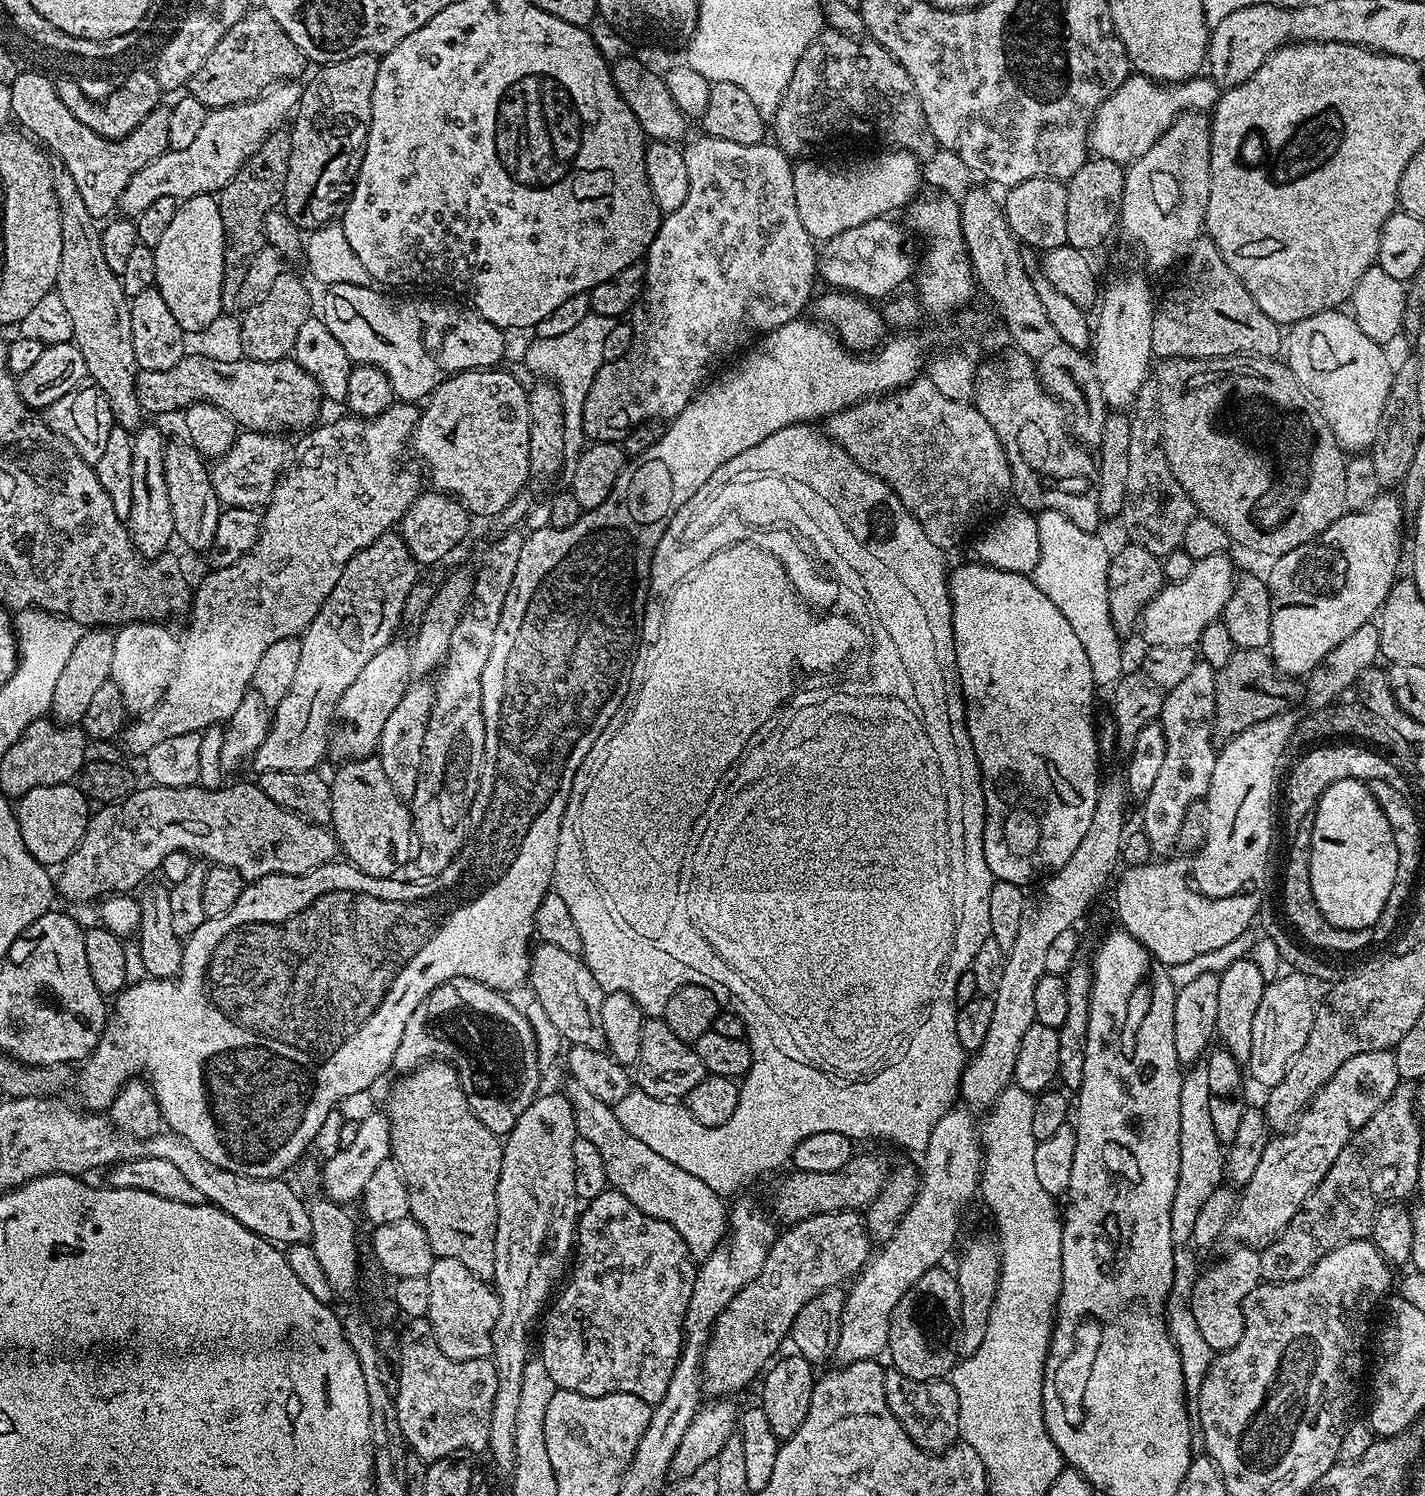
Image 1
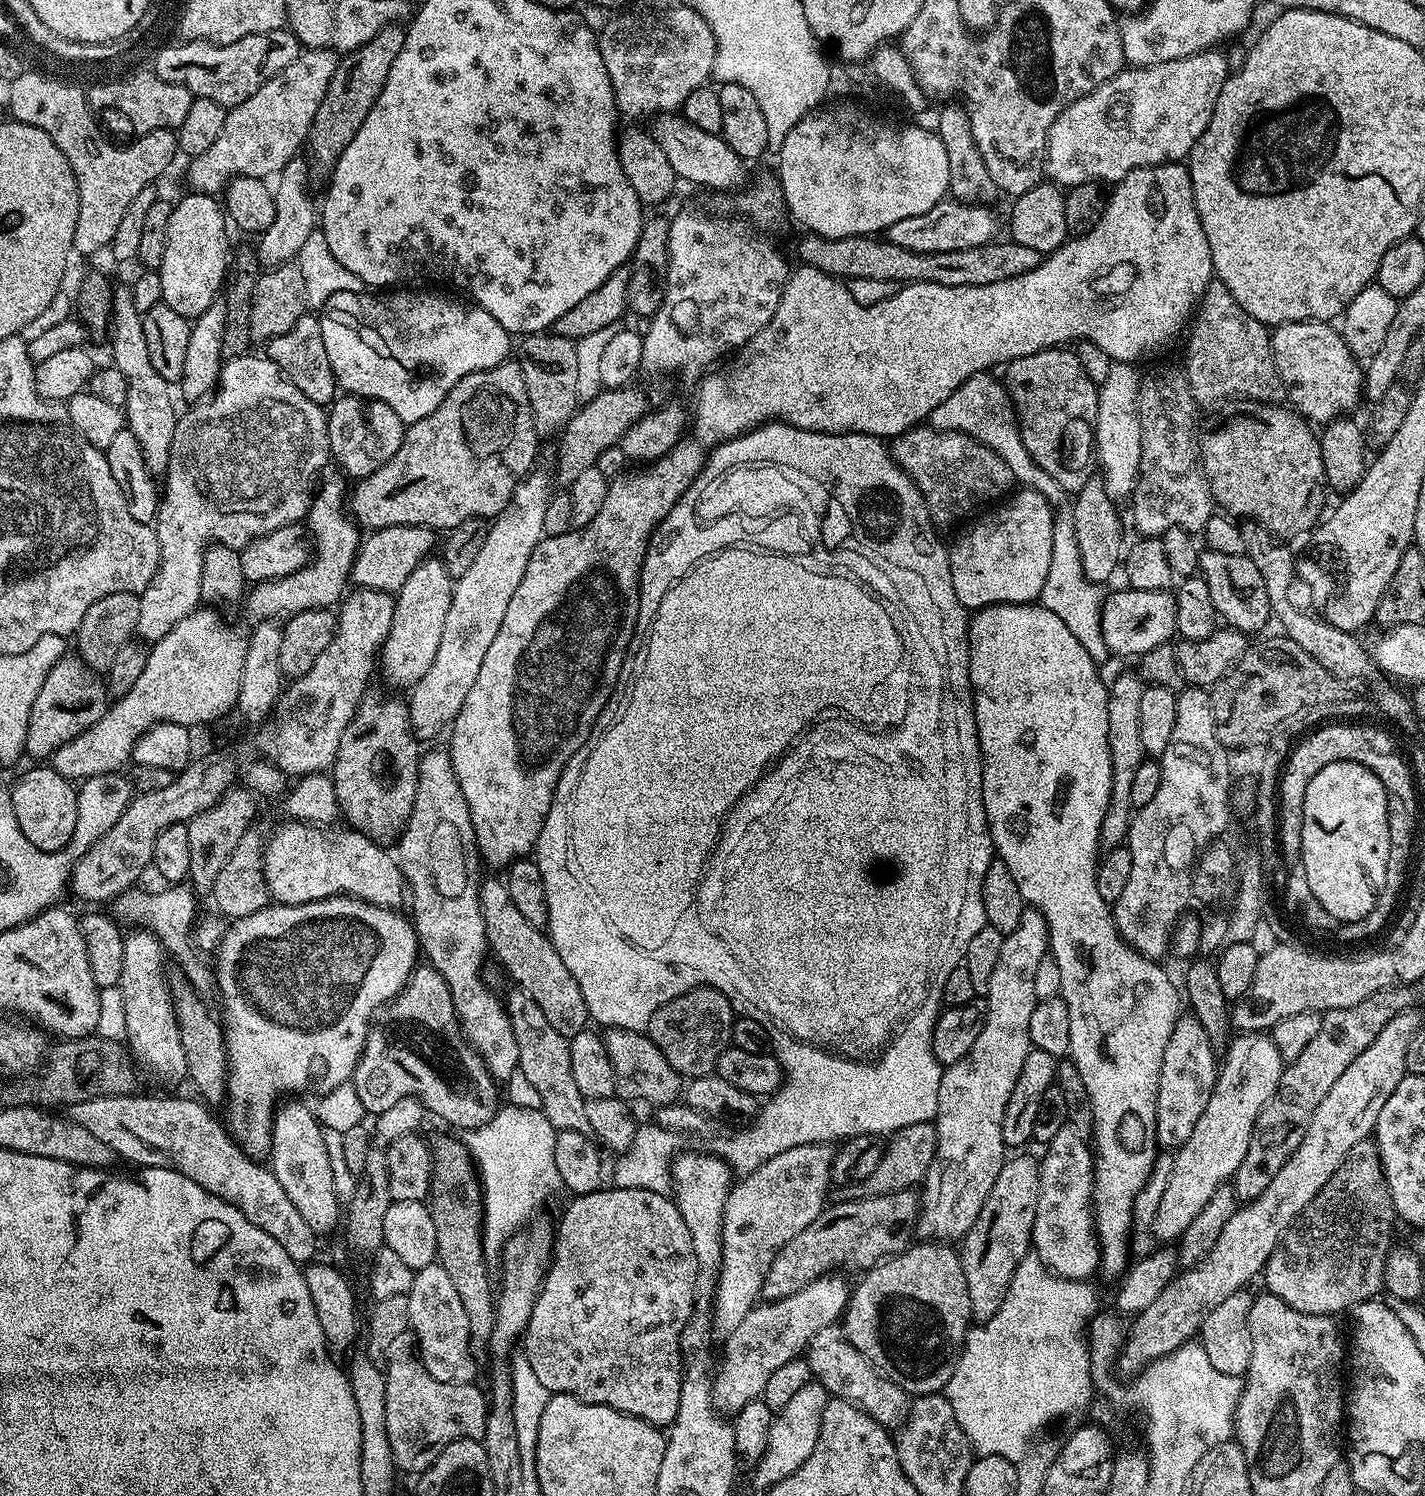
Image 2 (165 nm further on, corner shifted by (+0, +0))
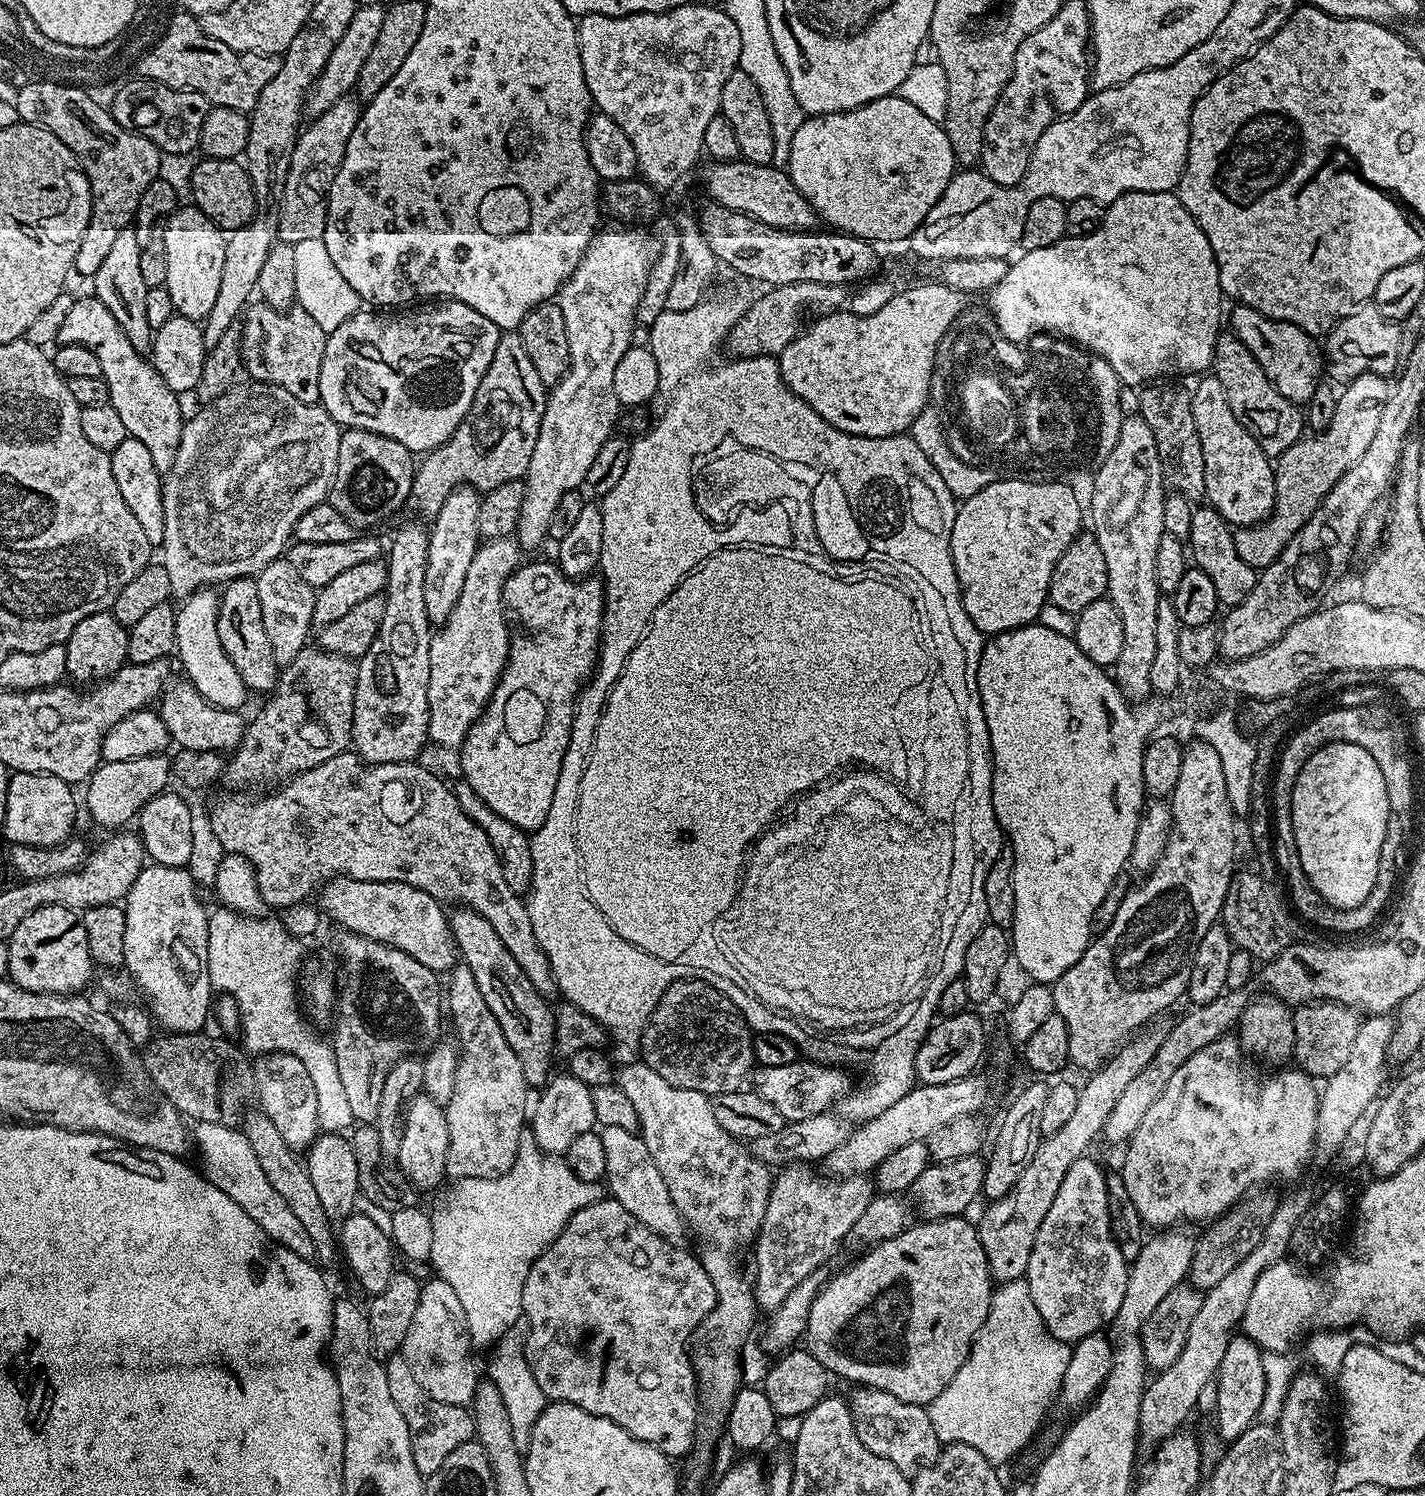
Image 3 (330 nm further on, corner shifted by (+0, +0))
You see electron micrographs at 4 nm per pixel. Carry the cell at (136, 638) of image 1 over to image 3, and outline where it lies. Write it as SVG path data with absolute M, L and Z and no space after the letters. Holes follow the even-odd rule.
M248 382L243 386L237 386L231 392L219 396L217 400L204 406L201 412L196 412L193 416L191 413L184 421L174 466L171 472L163 477L166 534L162 545L162 551L164 551L162 563L166 574L170 574L172 596L185 598L192 592L207 589L209 586L220 586L229 580L236 580L240 576L255 578L260 575L263 568L281 559L293 539L298 518L302 518L302 514L306 514L306 510L327 501L328 493L332 490L332 478L336 475L338 466L338 442L341 431L340 425L334 422L334 418L330 418L328 411L319 403L298 402L298 398L294 398L294 394L286 394L286 390L263 382Z

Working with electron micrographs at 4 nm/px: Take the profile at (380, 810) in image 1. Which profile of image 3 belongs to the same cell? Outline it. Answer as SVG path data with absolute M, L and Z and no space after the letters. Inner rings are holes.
M404 524L392 536L392 545L386 548L386 563L388 567L388 580L385 583L383 598L386 614L382 614L382 626L378 626L378 634L374 642L370 642L370 650L359 657L356 664L356 689L354 690L354 718L352 719L352 748L357 756L366 764L406 764L417 759L423 744L429 743L428 738L428 687L430 686L430 642L434 635L433 625L428 622L426 614L426 558L430 550L430 528L425 524Z

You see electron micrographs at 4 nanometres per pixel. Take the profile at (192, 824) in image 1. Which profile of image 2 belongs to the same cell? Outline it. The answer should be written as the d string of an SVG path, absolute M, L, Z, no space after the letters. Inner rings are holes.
M288 822L292 824L284 824L276 833L271 837L270 835L266 840L266 847L264 849L264 877L268 883L268 895L277 904L306 904L312 903L315 900L325 900L331 896L339 896L341 894L345 896L355 896L358 900L364 900L367 904L377 904L379 908L391 908L393 910L399 909L400 903L405 903L406 900L406 885L404 883L404 876L400 872L400 865L397 857L392 856L387 852L387 847L381 846L377 841L370 839L368 836L363 836L362 833L355 830L349 831L349 836L346 833L332 832L336 830L329 830L324 826L313 826L303 822Z

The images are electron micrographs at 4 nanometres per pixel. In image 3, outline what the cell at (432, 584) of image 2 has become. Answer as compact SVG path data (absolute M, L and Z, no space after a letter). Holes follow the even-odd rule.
M458 486L442 502L442 510L431 521L428 537L430 550L426 558L426 614L428 622L439 626L450 618L450 610L454 610L454 602L458 602L458 594L462 594L462 582L466 582L466 570L470 570L470 562L474 562L474 554L482 543L478 530L478 510L481 493L474 488Z

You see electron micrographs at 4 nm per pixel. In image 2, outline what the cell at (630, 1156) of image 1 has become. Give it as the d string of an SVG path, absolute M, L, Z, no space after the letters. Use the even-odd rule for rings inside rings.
M512 990L508 1000L506 996L508 1017L514 1030L514 1042L518 1042L518 1058L520 1059L519 1075L536 1091L538 1107L544 1112L553 1127L561 1132L591 1133L590 1118L586 1118L586 1101L584 1095L574 1083L574 1070L570 1070L569 1037L558 1034L554 1026L546 1019L546 1014L526 993Z

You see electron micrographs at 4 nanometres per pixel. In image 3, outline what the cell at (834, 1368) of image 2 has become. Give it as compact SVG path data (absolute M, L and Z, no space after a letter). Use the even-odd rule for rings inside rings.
M856 1386L851 1390L850 1407L855 1417L856 1433L866 1450L878 1454L878 1458L894 1462L894 1466L901 1470L907 1469L907 1464L923 1466L939 1456L942 1441L934 1426L930 1426L925 1405L902 1402L902 1398L894 1398L894 1394L886 1394L877 1388Z

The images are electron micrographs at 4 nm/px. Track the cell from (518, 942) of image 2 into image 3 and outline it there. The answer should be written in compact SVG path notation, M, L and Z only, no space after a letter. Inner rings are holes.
M349 750L330 758L330 762L322 762L322 766L314 766L314 770L298 773L297 776L291 777L277 788L280 788L277 792L272 792L269 796L260 796L257 800L251 800L250 797L244 796L248 794L220 796L213 802L212 809L208 812L208 824L212 827L217 842L224 847L223 851L233 856L246 858L252 863L252 869L256 872L258 890L269 909L281 908L281 910L287 910L305 903L312 891L313 895L321 885L337 876L349 876L352 880L406 882L406 886L414 886L418 890L430 894L438 901L456 900L452 902L459 902L461 905L474 909L478 914L482 914L482 918L486 918L486 922L490 922L490 926L494 926L498 938L502 938L506 950L510 950L510 954L514 957L514 962L518 962L518 966L522 966L522 971L526 973L526 978L530 978L534 990L538 990L541 996L545 998L557 995L558 989L552 967L542 950L542 946L538 946L538 938L534 938L534 926L530 926L528 905L522 899L521 893L510 890L510 886L506 886L506 878L502 878L502 866L498 862L498 854L494 854L494 846L490 846L490 838L486 838L486 830L482 830L482 826L478 826L478 822L474 822L461 810L455 791L451 787L447 788L434 773L427 772L420 765L420 762L366 764L356 755L355 751Z

